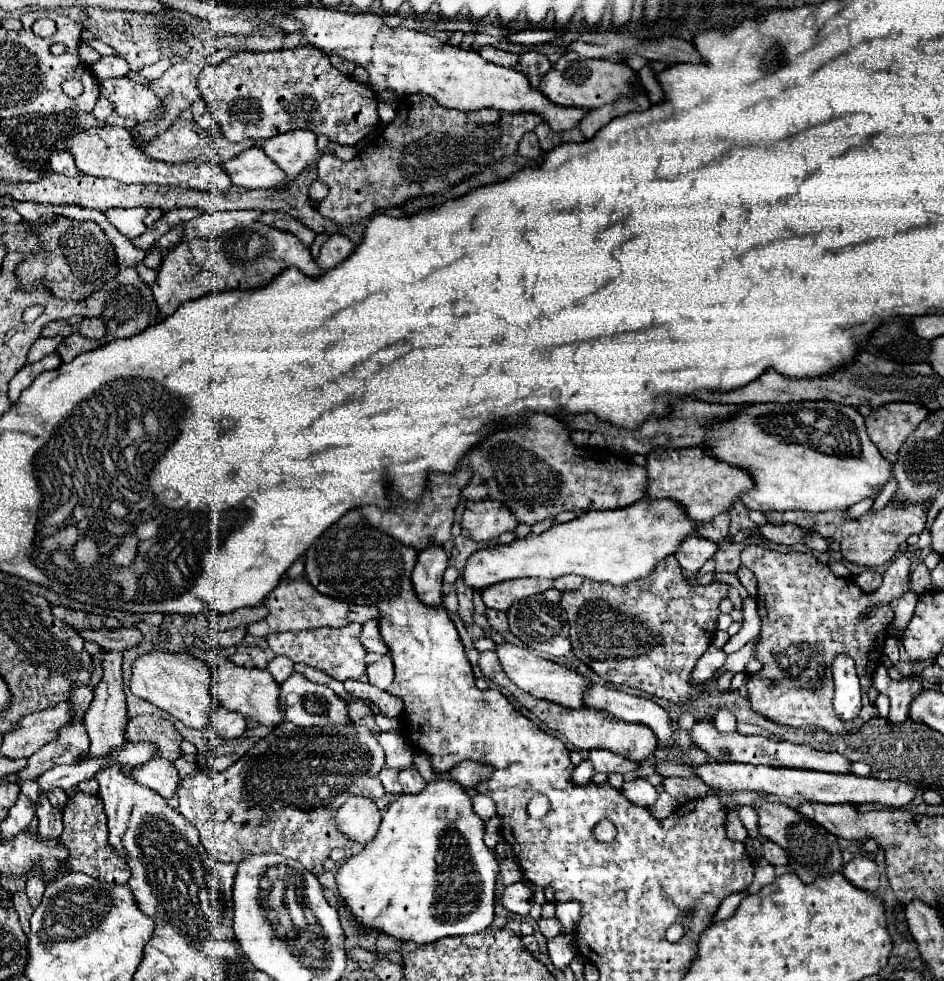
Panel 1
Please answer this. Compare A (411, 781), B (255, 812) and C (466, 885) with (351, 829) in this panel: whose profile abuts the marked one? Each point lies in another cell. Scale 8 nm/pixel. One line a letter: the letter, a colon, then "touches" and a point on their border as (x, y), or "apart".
A: apart
B: touches (340, 806)
C: touches (378, 830)

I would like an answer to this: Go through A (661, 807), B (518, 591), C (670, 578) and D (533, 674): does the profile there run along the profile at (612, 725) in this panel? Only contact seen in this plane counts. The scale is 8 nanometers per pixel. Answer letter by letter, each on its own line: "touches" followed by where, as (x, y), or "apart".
A: apart
B: apart
C: apart
D: touches (529, 692)

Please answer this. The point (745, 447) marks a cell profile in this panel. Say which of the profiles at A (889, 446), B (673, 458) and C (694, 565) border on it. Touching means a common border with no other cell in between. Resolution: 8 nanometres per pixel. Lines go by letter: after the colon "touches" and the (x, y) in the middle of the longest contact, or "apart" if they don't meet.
A: touches (870, 437)
B: touches (733, 465)
C: apart

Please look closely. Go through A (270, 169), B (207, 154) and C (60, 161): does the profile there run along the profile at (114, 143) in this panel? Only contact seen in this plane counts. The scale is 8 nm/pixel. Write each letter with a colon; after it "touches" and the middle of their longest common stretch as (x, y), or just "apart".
A: touches (228, 176)
B: touches (173, 162)
C: touches (74, 161)

